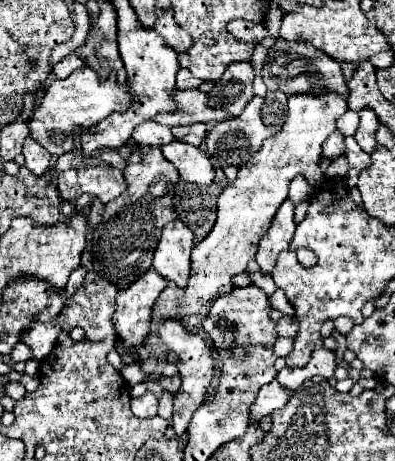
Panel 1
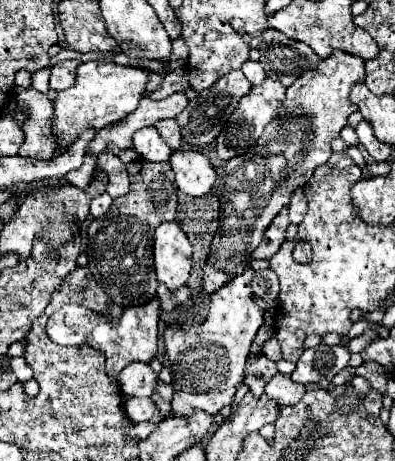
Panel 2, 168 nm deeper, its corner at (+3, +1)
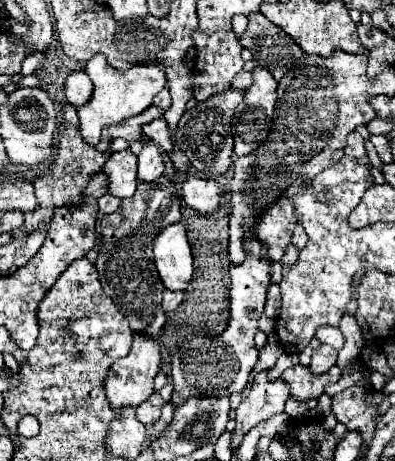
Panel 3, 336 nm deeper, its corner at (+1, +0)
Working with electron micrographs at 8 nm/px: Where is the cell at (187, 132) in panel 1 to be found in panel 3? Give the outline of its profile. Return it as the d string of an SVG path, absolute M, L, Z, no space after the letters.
M155 118L155 120L151 120L149 124L145 124L145 126L143 126L143 134L149 136L153 142L157 142L163 152L169 152L171 146L173 146L173 144L171 144L169 126L167 126L165 118Z

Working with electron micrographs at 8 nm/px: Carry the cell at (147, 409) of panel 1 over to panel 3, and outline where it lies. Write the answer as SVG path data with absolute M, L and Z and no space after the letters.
M143 402L139 408L137 408L137 420L143 422L143 424L153 424L157 422L161 416L161 410L155 408L151 402Z

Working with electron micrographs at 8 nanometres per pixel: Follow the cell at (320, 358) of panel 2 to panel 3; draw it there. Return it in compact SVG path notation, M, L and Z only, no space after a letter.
M321 344L317 350L313 350L313 358L311 358L309 370L313 370L315 374L323 374L323 372L327 372L335 362L337 362L337 350L335 350L333 346Z

